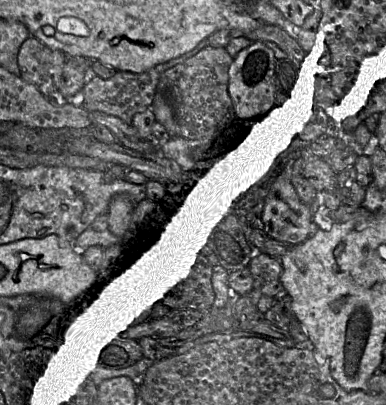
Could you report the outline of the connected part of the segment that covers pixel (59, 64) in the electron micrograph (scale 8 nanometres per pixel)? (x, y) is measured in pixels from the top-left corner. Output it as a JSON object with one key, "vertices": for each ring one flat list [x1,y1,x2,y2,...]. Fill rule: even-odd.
{"vertices":[[30,36,18,51,20,76,51,99,58,95,59,82,67,58,61,51,51,49]]}

